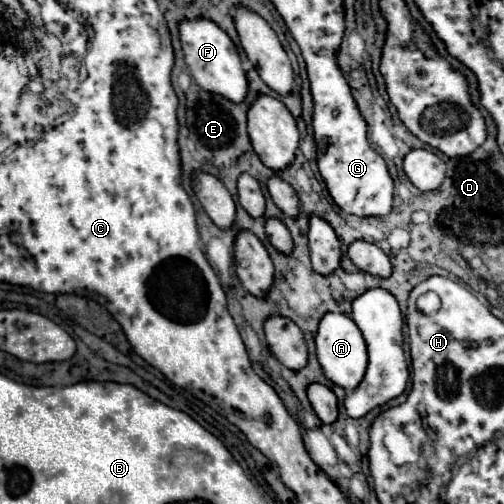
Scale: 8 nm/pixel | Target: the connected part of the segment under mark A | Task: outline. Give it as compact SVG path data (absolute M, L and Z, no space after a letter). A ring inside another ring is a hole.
M327 313L319 323L315 343L317 343L317 359L321 363L321 369L325 371L325 377L343 389L349 391L357 389L367 371L367 347L355 321L343 313Z

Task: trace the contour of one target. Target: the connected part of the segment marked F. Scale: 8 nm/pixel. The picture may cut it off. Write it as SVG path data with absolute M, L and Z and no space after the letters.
M209 19L183 21L179 25L179 37L185 53L185 63L191 69L197 85L209 93L223 95L233 103L241 103L247 95L247 77L241 67L241 57L229 35Z

